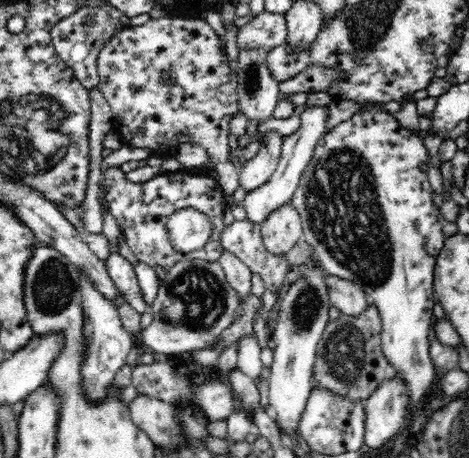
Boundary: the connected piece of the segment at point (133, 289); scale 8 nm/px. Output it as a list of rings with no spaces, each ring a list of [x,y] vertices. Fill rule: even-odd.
[[[118,252],[110,253],[108,259],[105,259],[105,266],[112,282],[120,290],[123,301],[138,313],[144,313],[148,305],[140,293],[135,267]]]

